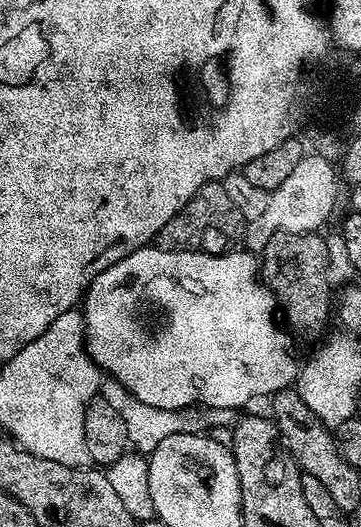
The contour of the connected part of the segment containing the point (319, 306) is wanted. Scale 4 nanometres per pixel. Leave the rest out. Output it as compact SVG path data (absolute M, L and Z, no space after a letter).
M278 230L262 252L258 269L263 284L279 302L283 320L285 317L292 327L318 329L325 325L330 313L332 285L328 282L328 245L320 236L319 232L294 234Z

